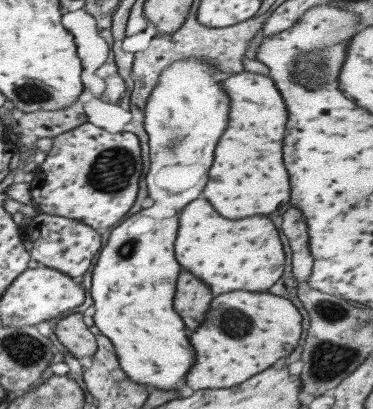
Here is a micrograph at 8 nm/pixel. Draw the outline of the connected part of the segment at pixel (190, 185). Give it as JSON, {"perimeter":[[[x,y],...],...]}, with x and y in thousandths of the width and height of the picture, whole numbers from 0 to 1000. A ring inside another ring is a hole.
{"perimeter":[[[528,142],[458,152],[426,178],[416,210],[391,240],[381,293],[383,320],[397,335],[399,384],[389,447],[394,479],[410,487],[410,499],[335,533],[298,562],[282,601],[257,621],[260,641],[244,660],[241,721],[255,753],[247,773],[255,802],[295,831],[316,892],[357,934],[405,939],[432,954],[475,954],[523,880],[491,787],[458,753],[475,670],[485,665],[480,645],[464,636],[464,587],[477,555],[477,523],[501,494],[539,474],[555,445],[555,416],[571,391],[582,337],[609,308],[614,240],[595,218],[595,193],[592,176],[576,161],[560,161]]]}

